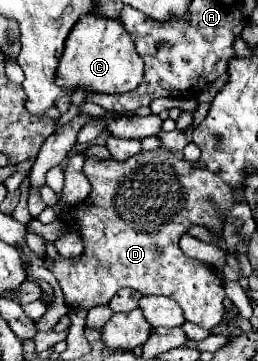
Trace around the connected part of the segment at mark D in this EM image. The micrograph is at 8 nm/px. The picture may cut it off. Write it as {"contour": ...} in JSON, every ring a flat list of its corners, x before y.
{"contour":[[166,148,140,152,124,162,112,158,96,160,88,156,84,164,84,174,92,184,92,194,88,202,70,208,66,214,66,222,76,224,76,228,82,234,84,252,78,258,58,256,54,262,46,262,46,268,50,268,52,274,56,274,68,306,90,310,92,306,108,304,120,288,132,288,142,296,168,296,176,300,184,310,184,318,208,332,214,326,218,326,226,312,222,304,226,296,222,280,216,274,216,270,208,264,184,256,184,252,178,246,178,240,194,224,222,230,222,220,216,216,216,208,230,210,230,206,234,206,232,188,210,170,196,168,188,160,178,160]]}

